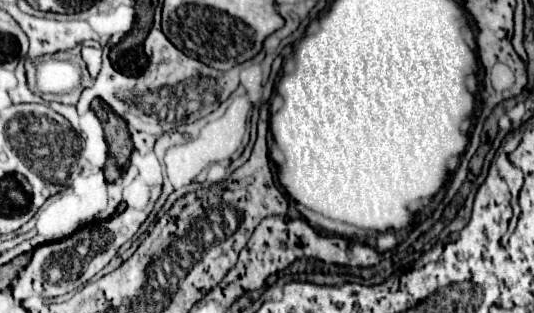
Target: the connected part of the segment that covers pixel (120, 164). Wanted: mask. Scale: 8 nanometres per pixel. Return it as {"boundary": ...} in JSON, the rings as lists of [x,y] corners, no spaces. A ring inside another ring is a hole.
{"boundary":[[[95,98],[91,102],[93,112],[97,114],[97,118],[103,124],[105,130],[105,140],[109,144],[109,160],[105,164],[105,176],[107,182],[113,182],[115,178],[119,178],[129,162],[129,156],[133,152],[133,142],[131,142],[131,134],[127,130],[127,124],[123,122],[123,118],[119,118],[109,104],[105,104],[103,100]]]}

